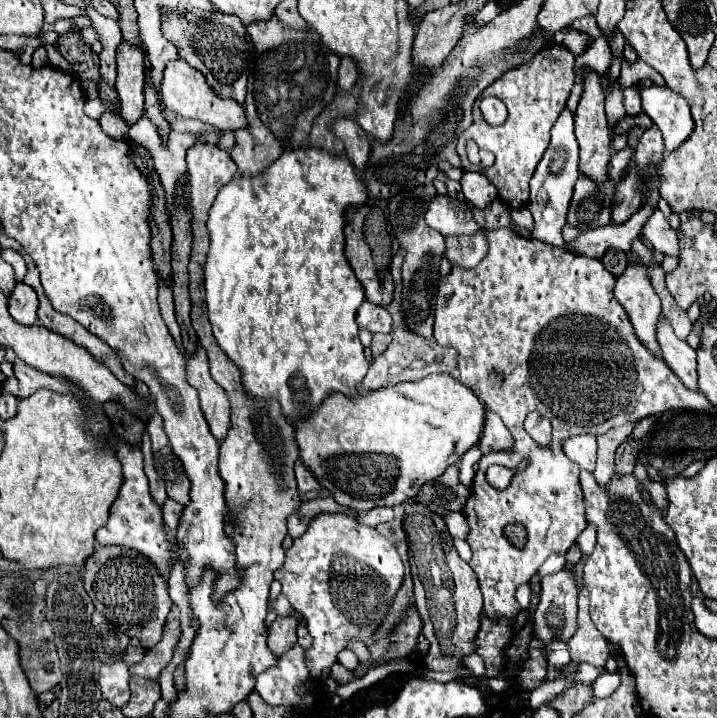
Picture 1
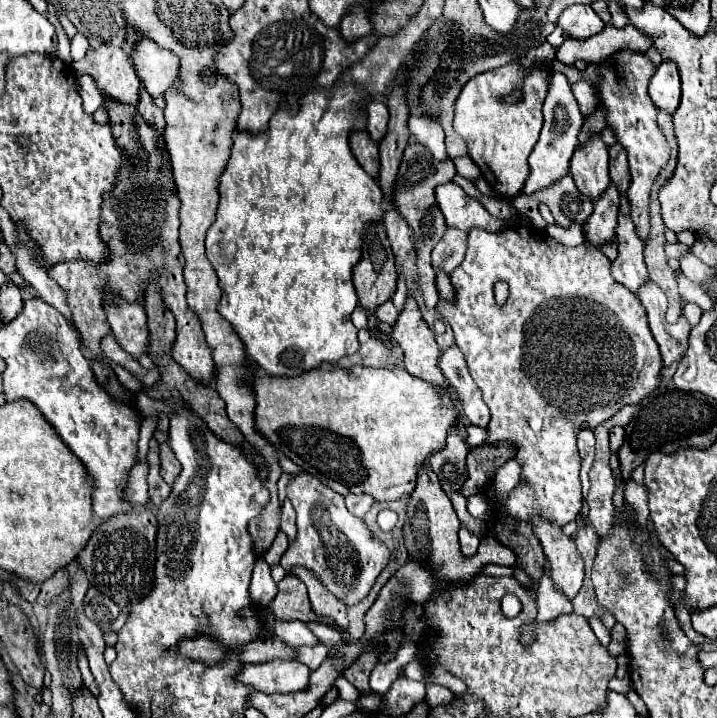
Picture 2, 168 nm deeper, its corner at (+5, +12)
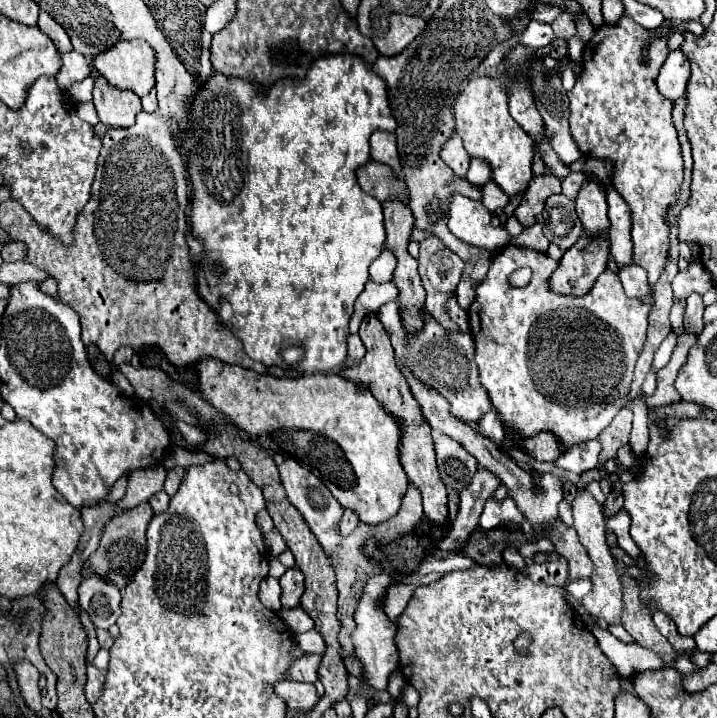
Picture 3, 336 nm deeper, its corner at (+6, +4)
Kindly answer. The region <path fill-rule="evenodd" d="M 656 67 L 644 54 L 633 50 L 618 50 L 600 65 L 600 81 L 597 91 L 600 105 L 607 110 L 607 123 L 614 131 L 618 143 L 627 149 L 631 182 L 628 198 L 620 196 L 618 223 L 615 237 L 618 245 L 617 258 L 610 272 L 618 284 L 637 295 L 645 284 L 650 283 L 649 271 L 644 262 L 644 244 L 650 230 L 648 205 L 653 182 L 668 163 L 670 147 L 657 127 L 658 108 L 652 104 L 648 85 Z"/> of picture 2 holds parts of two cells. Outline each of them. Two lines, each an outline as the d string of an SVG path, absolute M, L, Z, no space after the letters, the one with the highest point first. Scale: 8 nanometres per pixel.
M628 49L618 50L600 65L600 81L597 85L600 105L607 110L607 123L618 143L627 149L631 173L627 196L631 219L635 224L635 232L644 244L650 230L648 205L653 182L668 163L670 154L669 143L657 127L658 108L652 104L648 94L649 79L654 72L656 67L644 54Z
M620 196L614 239L617 239L618 255L611 264L612 278L625 286L629 292L637 295L645 284L650 283L650 278L644 262L644 243L635 232L628 198L623 196Z

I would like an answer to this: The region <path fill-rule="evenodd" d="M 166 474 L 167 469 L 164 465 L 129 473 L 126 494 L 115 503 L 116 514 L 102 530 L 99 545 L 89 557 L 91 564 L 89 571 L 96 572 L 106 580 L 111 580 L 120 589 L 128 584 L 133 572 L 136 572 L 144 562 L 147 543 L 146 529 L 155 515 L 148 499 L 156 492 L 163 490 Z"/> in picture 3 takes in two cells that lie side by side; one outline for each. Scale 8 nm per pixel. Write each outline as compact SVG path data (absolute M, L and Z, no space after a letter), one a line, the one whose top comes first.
M164 465L129 473L126 494L115 503L116 514L126 512L148 501L156 492L163 490L167 469Z
M148 501L142 502L126 512L115 514L102 530L99 545L89 557L91 564L89 571L96 572L99 576L111 580L117 587L123 589L124 585L132 579L133 572L136 572L144 562L147 543L146 529L154 515Z

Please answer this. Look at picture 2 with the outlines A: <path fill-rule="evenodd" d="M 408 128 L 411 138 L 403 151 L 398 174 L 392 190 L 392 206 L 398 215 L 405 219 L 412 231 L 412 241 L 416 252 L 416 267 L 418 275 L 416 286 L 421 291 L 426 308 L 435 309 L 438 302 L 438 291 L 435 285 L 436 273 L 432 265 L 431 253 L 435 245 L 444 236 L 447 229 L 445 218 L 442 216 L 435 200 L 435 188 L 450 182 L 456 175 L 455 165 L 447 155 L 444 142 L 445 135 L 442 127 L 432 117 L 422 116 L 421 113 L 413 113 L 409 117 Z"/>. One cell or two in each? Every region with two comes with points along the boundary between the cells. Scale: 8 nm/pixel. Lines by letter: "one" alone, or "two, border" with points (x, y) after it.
A: two, border (414, 141), (419, 142), (435, 159), (448, 159)

